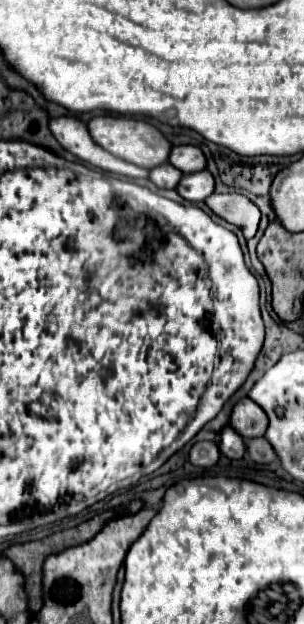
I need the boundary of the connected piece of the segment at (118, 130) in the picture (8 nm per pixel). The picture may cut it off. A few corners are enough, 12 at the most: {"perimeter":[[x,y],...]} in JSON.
{"perimeter":[[123,116],[87,122],[95,144],[151,170],[171,144],[155,126]]}

